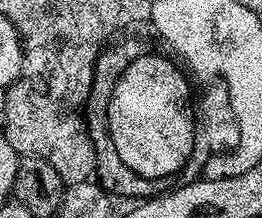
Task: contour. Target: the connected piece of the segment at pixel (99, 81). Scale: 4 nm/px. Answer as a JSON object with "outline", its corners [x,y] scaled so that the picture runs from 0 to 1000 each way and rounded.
{"outline":[[[496,165],[485,183],[469,174],[439,174],[416,202],[401,202],[389,243],[366,266],[359,289],[359,353],[351,358],[351,404],[382,413],[397,440],[382,445],[366,486],[336,514],[336,610],[347,624],[347,651],[359,670],[366,734],[366,807],[378,839],[405,876],[435,890],[447,881],[466,890],[511,890],[519,908],[569,908],[607,899],[637,876],[637,839],[615,807],[553,807],[546,789],[527,789],[527,771],[496,771],[481,752],[481,734],[458,729],[447,651],[427,651],[427,573],[420,569],[420,495],[427,486],[427,445],[439,440],[443,376],[473,339],[473,321],[489,321],[496,289],[534,252],[546,252],[550,220],[519,170]]]}

